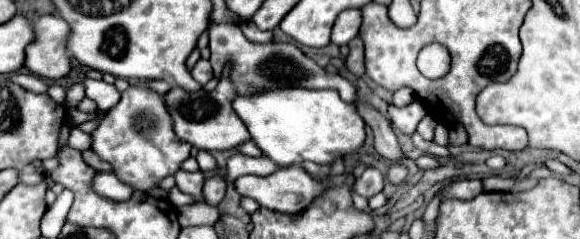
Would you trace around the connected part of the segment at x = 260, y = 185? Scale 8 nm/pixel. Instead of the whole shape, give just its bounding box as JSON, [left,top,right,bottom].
[235,167,325,213]

